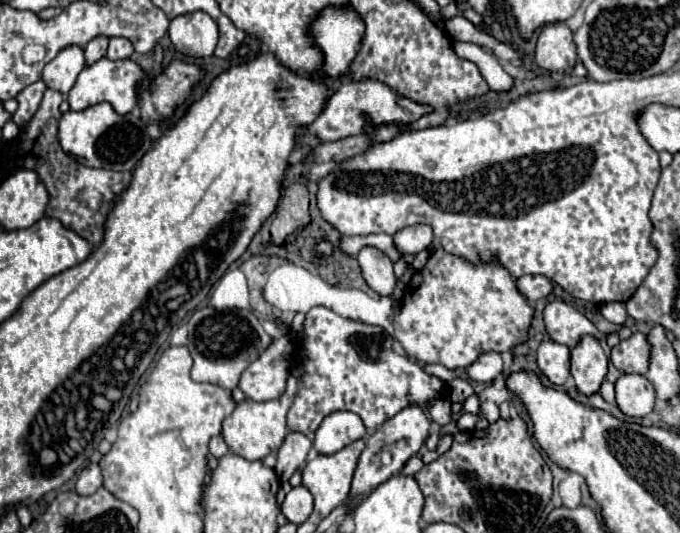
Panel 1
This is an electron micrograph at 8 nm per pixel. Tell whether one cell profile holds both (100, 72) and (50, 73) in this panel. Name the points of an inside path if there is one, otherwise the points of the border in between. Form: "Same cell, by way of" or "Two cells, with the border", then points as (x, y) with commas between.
Two cells, with the border (67, 97), (69, 91), (73, 89), (73, 85), (77, 82), (79, 73), (86, 66)

